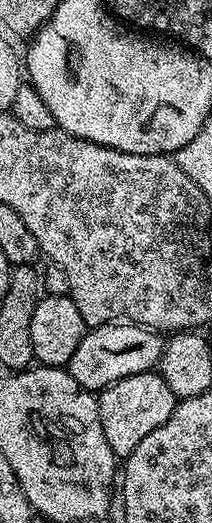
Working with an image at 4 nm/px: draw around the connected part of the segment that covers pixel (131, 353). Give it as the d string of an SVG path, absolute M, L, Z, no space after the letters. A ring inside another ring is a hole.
M104 323L101 327L93 327L85 330L82 341L78 341L78 349L74 349L74 357L66 364L66 370L72 374L74 381L78 381L80 387L87 391L99 393L112 383L122 381L131 375L137 375L143 371L151 371L159 364L164 352L165 336L161 332L154 331L150 327L140 327L136 323Z

